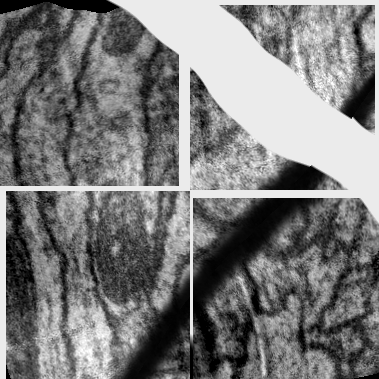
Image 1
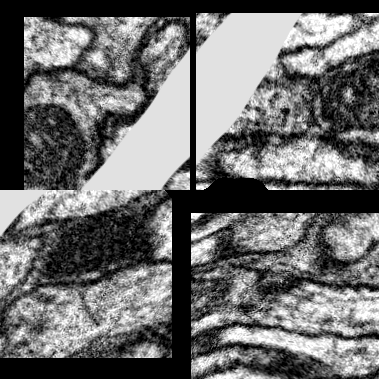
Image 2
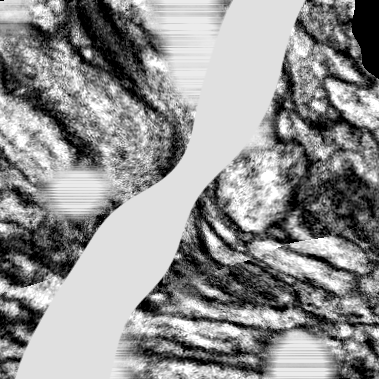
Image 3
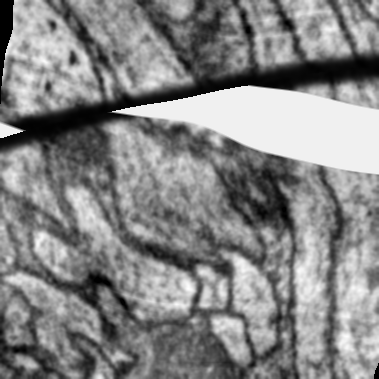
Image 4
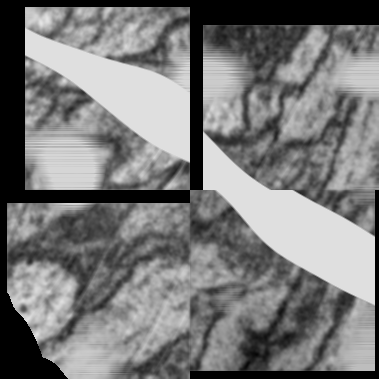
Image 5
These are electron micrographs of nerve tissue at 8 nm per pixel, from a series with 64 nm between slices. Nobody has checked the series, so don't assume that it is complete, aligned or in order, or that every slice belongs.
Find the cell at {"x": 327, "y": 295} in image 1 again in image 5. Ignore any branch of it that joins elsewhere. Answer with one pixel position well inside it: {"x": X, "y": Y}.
{"x": 136, "y": 14}

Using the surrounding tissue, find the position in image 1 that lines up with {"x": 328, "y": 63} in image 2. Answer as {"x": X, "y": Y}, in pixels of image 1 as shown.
{"x": 154, "y": 293}

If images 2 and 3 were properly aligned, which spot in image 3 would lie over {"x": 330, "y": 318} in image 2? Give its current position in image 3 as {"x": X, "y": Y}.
{"x": 27, "y": 230}

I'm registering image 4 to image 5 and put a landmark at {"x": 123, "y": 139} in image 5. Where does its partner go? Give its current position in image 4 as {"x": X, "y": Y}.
{"x": 78, "y": 253}

